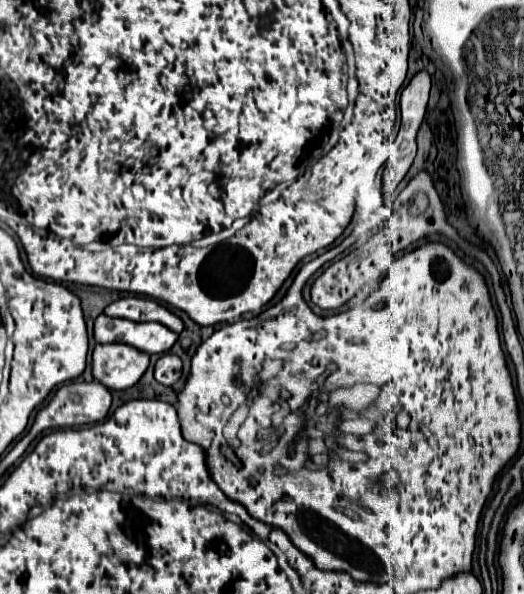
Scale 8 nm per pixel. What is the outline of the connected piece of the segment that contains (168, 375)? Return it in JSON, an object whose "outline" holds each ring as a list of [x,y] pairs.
{"outline":[[[164,353],[154,367],[154,377],[162,385],[174,385],[182,377],[182,361],[174,353]]]}

